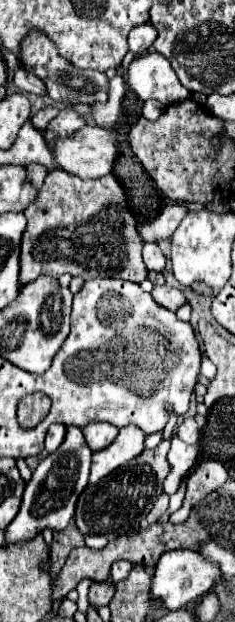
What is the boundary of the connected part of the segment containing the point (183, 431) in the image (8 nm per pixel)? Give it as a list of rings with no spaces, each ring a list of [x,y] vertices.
[[[184,418],[178,426],[178,438],[184,440],[186,444],[196,444],[198,438],[200,438],[200,430],[198,430],[198,424],[194,418]]]

